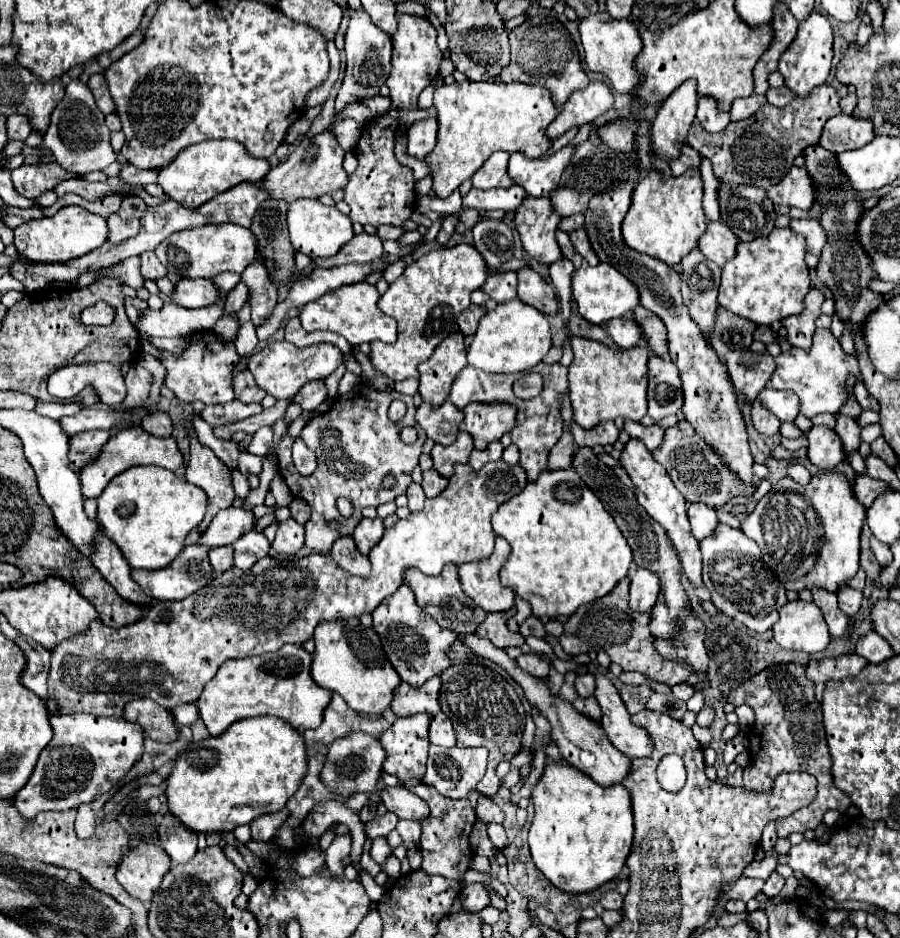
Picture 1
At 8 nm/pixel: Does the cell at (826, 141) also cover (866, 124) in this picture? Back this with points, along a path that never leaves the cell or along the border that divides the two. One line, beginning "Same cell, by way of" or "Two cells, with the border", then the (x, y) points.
Same cell, by way of (851, 123)

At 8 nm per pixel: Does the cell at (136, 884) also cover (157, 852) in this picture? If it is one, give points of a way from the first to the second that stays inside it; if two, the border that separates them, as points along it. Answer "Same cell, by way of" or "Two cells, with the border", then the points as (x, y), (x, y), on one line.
Same cell, by way of (147, 880)

